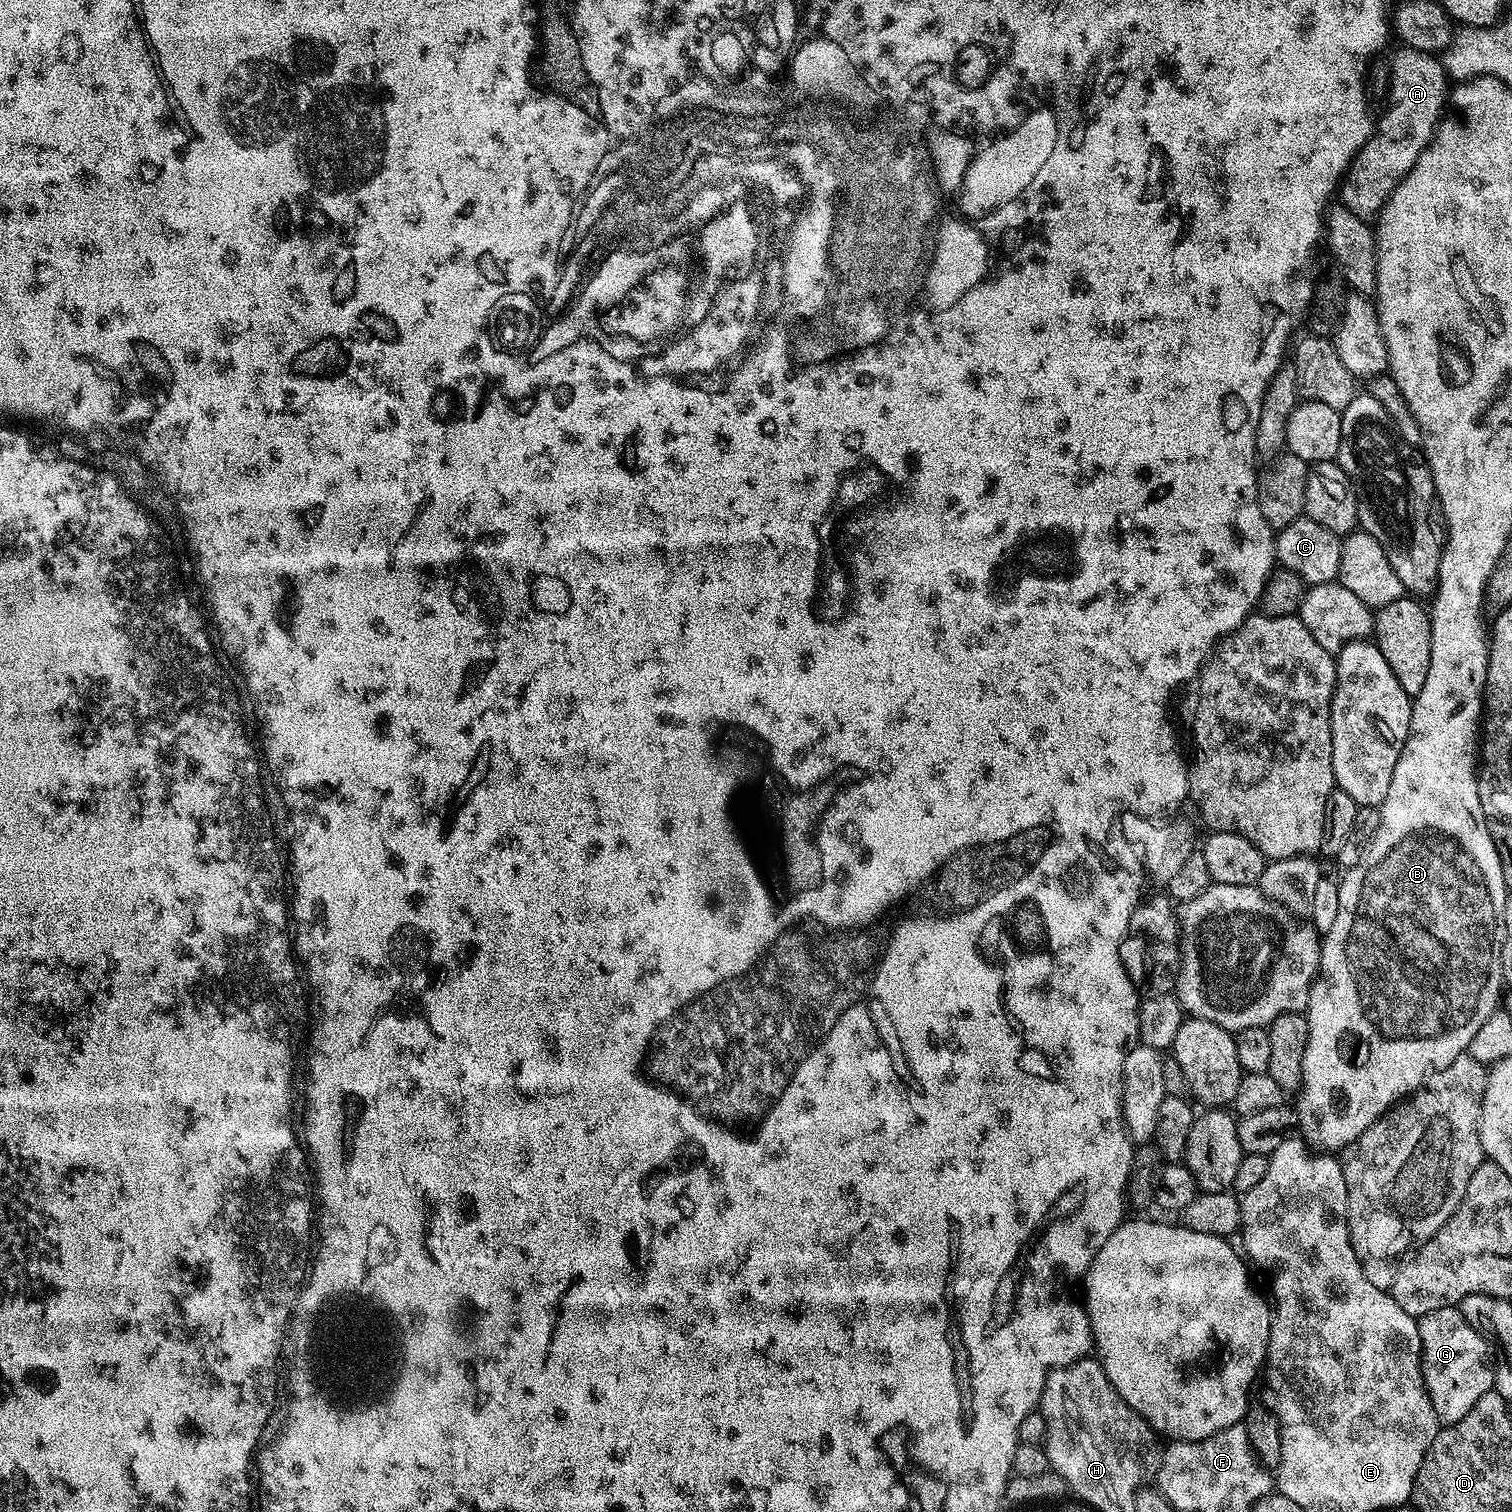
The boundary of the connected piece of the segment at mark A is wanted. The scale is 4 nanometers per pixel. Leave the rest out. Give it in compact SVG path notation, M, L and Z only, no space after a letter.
M1403 46L1397 49L1392 60L1392 93L1388 96L1388 109L1381 120L1379 117L1372 137L1352 160L1338 190L1339 203L1348 208L1350 214L1358 214L1358 218L1369 222L1380 215L1390 194L1402 178L1410 174L1422 150L1426 150L1441 123L1444 104L1446 108L1450 100L1450 77L1439 55Z

